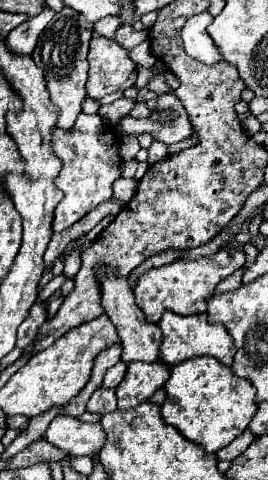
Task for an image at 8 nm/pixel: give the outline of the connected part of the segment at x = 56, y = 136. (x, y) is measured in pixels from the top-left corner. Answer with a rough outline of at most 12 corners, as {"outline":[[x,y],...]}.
{"outline":[[98,114],[52,130],[62,232],[112,198],[118,136]]}

